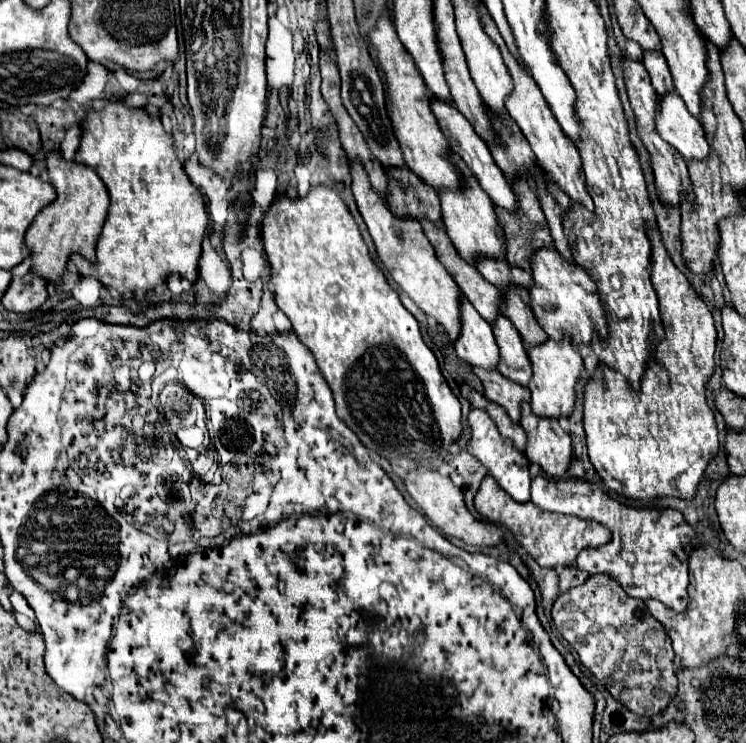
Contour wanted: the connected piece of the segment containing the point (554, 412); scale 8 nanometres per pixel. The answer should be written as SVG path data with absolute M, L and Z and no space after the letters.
M552 339L546 341L546 345L536 345L536 347L528 347L528 357L532 361L532 369L534 369L534 377L528 385L530 393L532 393L532 411L538 417L548 417L548 419L560 419L560 417L570 417L574 411L574 403L576 403L576 383L584 371L584 363L582 357L578 353L578 349L574 349L568 341L556 343Z

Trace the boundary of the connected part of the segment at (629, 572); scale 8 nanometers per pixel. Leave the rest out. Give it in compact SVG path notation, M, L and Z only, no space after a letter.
M536 477L532 479L532 503L544 511L554 511L554 513L564 513L564 515L578 515L580 519L588 519L588 521L596 521L604 527L610 529L612 539L610 543L602 545L600 549L588 549L582 551L576 559L578 569L594 575L594 573L610 573L620 587L628 593L628 595L636 595L640 597L640 593L650 591L652 599L658 599L660 603L664 603L668 609L672 609L674 613L682 613L688 605L688 557L692 553L692 549L696 547L696 535L692 531L692 527L684 521L680 511L656 511L656 509L632 509L632 507L624 507L618 501L610 499L608 495L604 495L600 491L598 485L588 483L588 493L576 493L576 495L562 495L558 491L556 481L548 479L548 477Z

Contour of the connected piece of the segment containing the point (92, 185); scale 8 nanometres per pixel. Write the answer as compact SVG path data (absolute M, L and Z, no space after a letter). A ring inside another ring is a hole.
M50 149L46 153L46 169L58 197L42 213L38 213L32 227L26 231L26 247L30 249L30 273L36 273L48 283L58 283L62 281L70 255L80 253L90 263L96 261L94 245L108 215L110 199L106 185L102 185L102 179L88 165L66 161L58 149Z

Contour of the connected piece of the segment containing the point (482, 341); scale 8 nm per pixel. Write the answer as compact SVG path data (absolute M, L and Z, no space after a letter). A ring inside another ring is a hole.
M462 297L462 331L454 345L456 355L472 367L494 371L500 361L500 349L496 345L492 325L482 321L470 301Z

